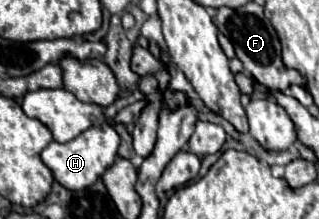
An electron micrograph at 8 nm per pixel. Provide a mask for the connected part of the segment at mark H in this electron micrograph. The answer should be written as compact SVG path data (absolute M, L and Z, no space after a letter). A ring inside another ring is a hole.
M103 123L103 125L83 131L79 137L67 141L67 143L51 141L43 149L41 161L51 169L57 183L61 183L65 189L79 191L79 189L87 189L89 185L93 185L105 173L105 169L113 165L113 161L117 157L117 147L119 147L119 135L115 133L115 129L111 125Z

